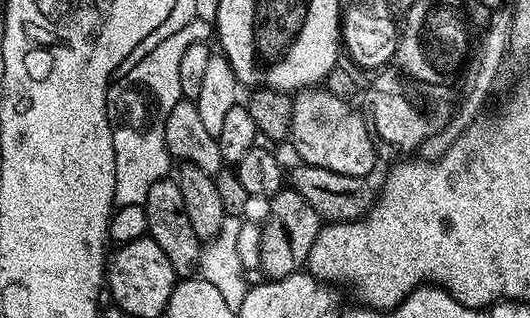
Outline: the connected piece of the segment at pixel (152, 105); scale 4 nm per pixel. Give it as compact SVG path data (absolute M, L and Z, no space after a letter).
M196 18L185 25L184 29L170 34L159 46L137 62L120 81L111 83L106 92L106 112L110 118L112 149L116 153L116 189L114 201L118 207L124 205L143 205L148 197L148 189L156 181L171 174L172 156L166 147L164 125L172 105L183 99L180 89L180 61L188 45L205 43L212 35L209 22Z

